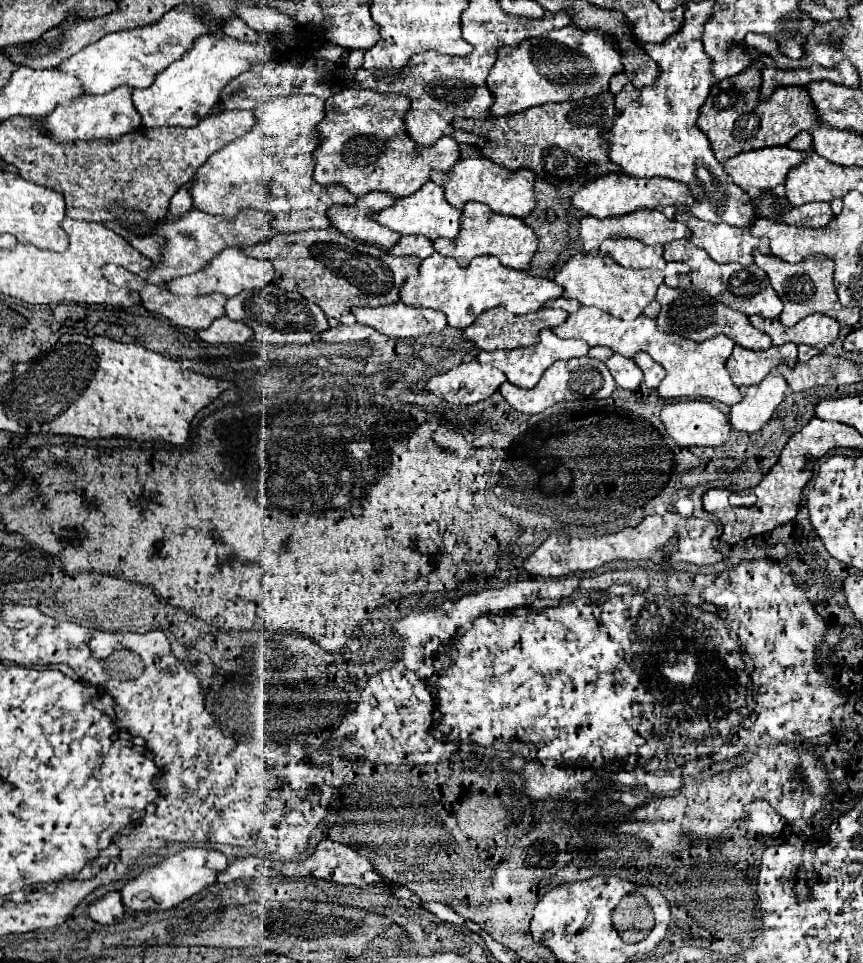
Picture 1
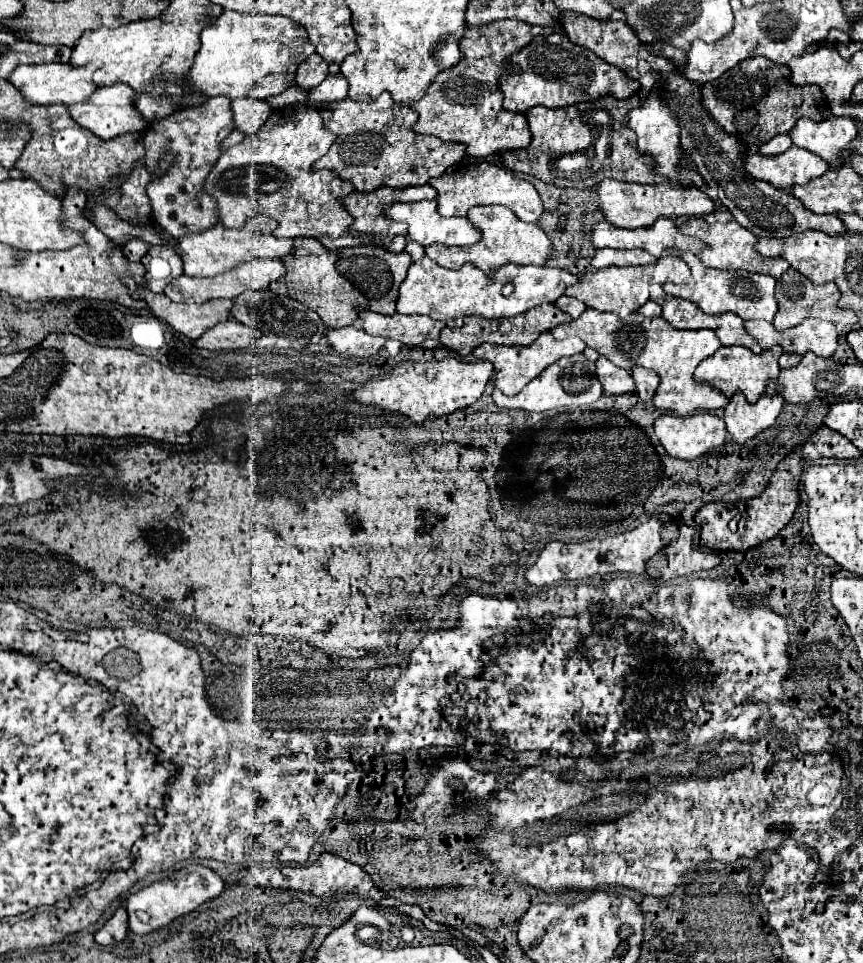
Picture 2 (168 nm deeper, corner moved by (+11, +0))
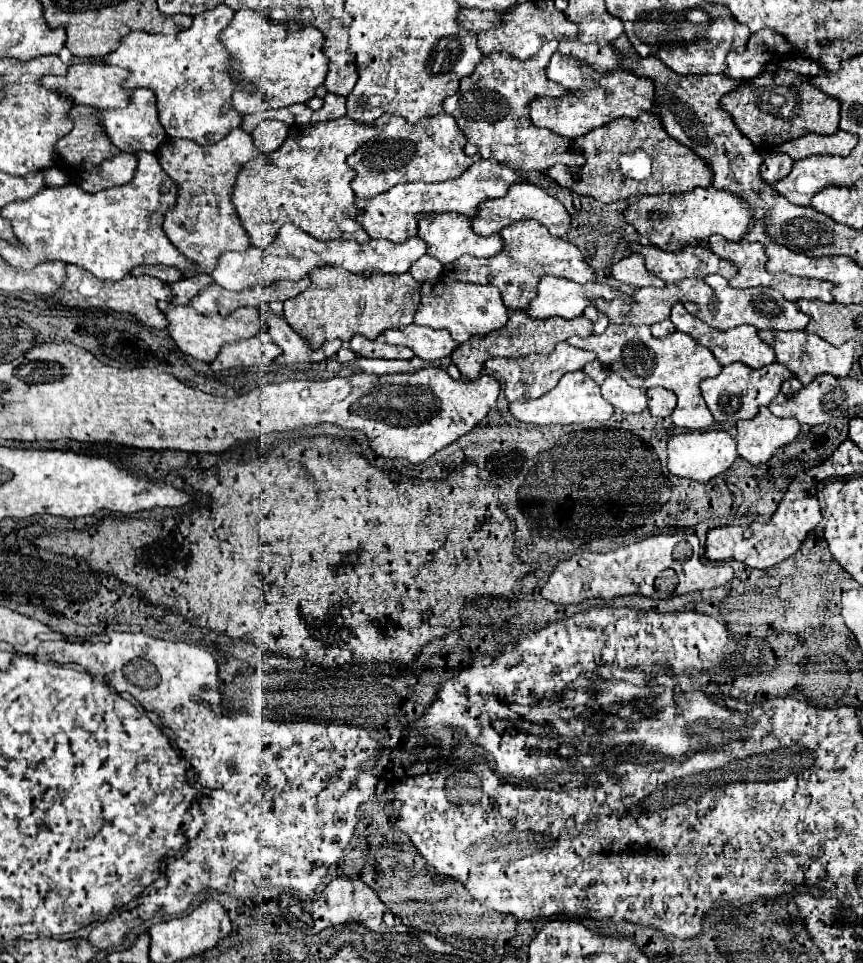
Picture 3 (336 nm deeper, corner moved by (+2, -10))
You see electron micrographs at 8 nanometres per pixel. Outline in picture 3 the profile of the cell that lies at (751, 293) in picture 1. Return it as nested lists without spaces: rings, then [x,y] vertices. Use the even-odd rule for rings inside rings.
[[[708,275],[704,279],[718,295],[718,301],[710,307],[708,317],[698,317],[704,323],[708,323],[714,329],[734,329],[738,325],[752,325],[756,329],[778,329],[778,331],[798,331],[808,325],[808,315],[798,309],[796,303],[790,303],[778,293],[776,289],[770,287],[752,287],[752,289],[734,289],[728,285],[728,281],[720,275]]]

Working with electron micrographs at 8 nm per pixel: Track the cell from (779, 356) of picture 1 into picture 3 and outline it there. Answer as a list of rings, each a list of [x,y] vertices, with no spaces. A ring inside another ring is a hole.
[[[732,363],[732,365],[726,365],[718,377],[704,379],[700,383],[700,389],[702,389],[702,397],[706,399],[708,409],[714,415],[714,421],[732,425],[740,419],[754,417],[762,405],[768,405],[780,393],[782,383],[792,377],[794,373],[780,363],[772,363],[762,369],[750,369],[742,363]]]

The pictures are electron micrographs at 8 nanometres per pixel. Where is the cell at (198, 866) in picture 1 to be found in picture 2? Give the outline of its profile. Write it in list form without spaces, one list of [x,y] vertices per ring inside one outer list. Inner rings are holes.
[[[189,863],[185,867],[185,873],[181,873],[181,877],[175,877],[175,879],[165,877],[161,881],[155,881],[153,885],[147,885],[147,887],[139,889],[137,893],[125,897],[125,909],[129,913],[129,929],[137,935],[145,935],[159,927],[165,927],[175,917],[181,917],[181,915],[197,909],[207,899],[221,895],[223,887],[225,887],[225,883],[219,877],[219,873],[215,873],[213,869],[203,867],[199,863]]]

